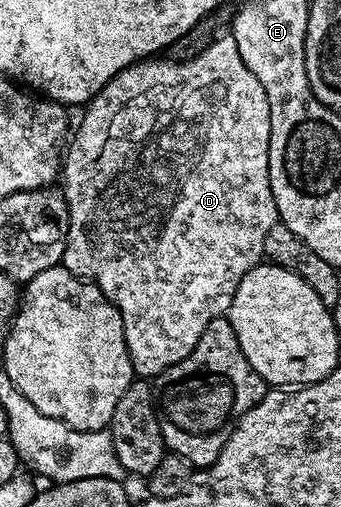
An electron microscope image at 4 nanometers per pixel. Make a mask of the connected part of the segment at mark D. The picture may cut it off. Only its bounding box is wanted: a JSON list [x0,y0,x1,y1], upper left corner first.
[60,34,279,378]

